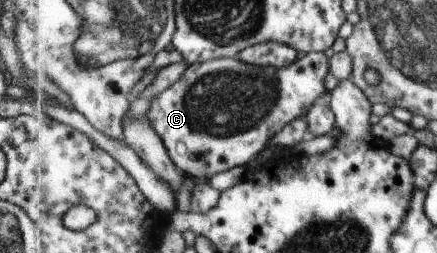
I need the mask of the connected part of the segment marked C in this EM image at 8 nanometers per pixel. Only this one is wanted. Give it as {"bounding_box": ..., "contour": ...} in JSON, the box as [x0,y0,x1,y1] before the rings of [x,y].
{"bounding_box":[147,52,331,180],"contour":[[[322,52],[308,53],[285,69],[251,65],[239,57],[189,65],[176,84],[155,97],[147,119],[165,142],[170,158],[187,177],[210,180],[221,172],[252,165],[278,132],[322,101],[322,94],[331,90],[325,84],[330,73],[330,59]]]}

